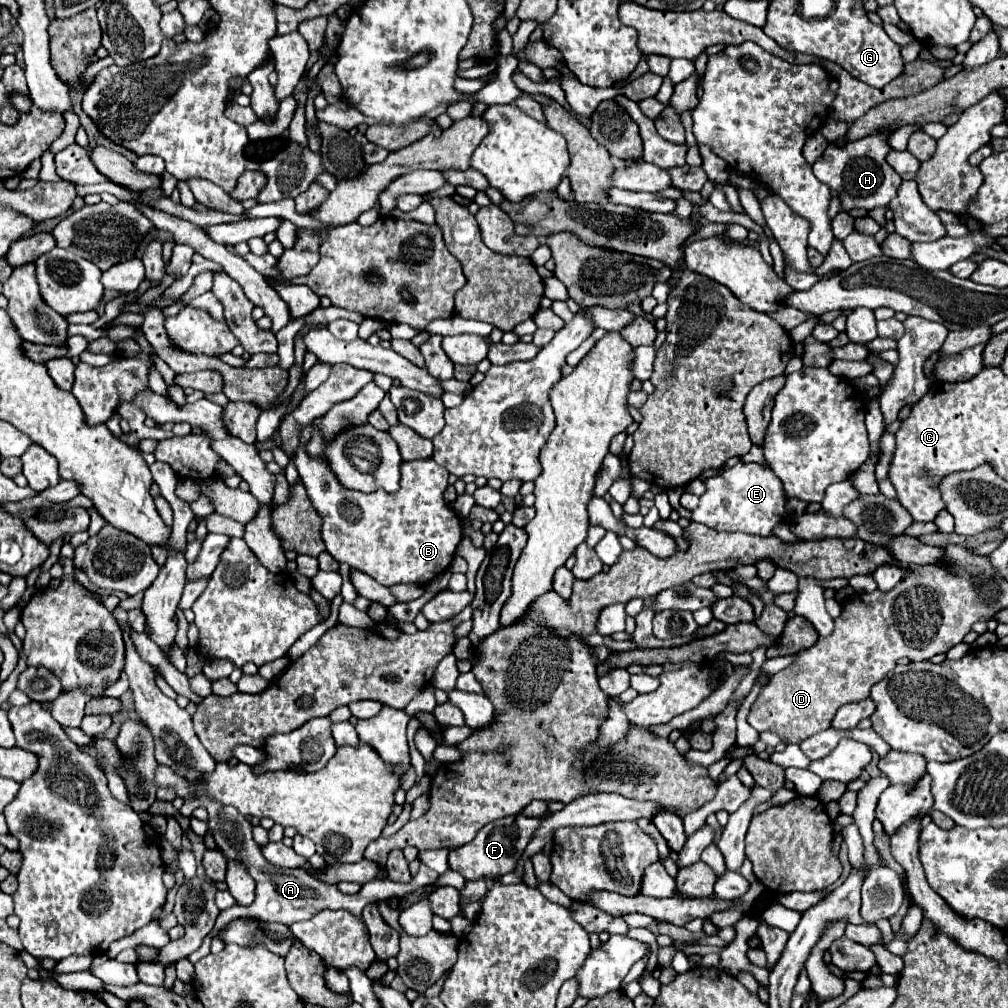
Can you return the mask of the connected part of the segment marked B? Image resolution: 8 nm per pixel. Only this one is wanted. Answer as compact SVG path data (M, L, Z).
M303 425L293 461L307 497L323 521L321 537L325 551L335 561L367 573L385 587L397 583L427 585L433 577L449 569L463 533L457 513L445 507L443 501L443 491L449 485L447 469L437 465L433 459L403 461L398 491L375 491L365 495L343 487L325 457L311 457L307 453L307 441L309 425Z

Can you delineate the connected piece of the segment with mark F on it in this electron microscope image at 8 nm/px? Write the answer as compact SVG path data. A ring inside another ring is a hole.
M519 813L519 815L497 819L489 825L485 825L469 845L449 851L449 857L447 857L449 869L461 873L467 881L499 879L505 873L513 873L527 843L533 839L535 831L539 829L539 821L541 821L539 817L525 817Z

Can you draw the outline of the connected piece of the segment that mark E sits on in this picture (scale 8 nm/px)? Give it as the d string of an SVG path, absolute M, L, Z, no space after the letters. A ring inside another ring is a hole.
M737 463L721 471L721 475L705 481L707 491L699 497L697 509L691 511L695 523L703 523L715 531L741 531L751 535L771 535L773 527L787 521L785 489L773 471L759 463Z

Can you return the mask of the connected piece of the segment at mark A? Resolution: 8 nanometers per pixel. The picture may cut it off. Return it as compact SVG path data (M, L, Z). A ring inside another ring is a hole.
M199 791L197 795L185 799L185 803L181 807L181 813L185 817L189 817L191 811L197 809L197 807L207 809L207 813L209 813L209 819L207 819L209 833L213 835L213 839L219 845L219 851L225 855L225 859L241 863L247 869L247 873L255 879L255 885L257 885L257 891L255 891L257 897L255 897L253 905L251 907L231 907L231 909L221 911L219 917L217 917L217 923L215 923L217 929L223 929L223 925L227 925L227 921L231 921L231 917L243 917L243 915L263 919L263 921L279 921L279 923L285 923L285 925L293 925L297 921L311 919L315 913L319 913L323 909L347 909L357 917L362 917L363 907L367 903L375 903L375 901L381 901L381 899L387 901L391 897L403 897L403 895L407 895L407 893L411 893L417 888L435 885L439 877L437 872L421 864L418 873L409 883L395 883L391 879L385 879L385 881L375 879L375 881L365 883L363 889L357 895L343 895L335 885L327 885L327 883L311 877L309 873L303 873L303 869L275 869L275 865L271 865L261 855L259 845L251 837L251 823L239 811L227 813L221 801L215 801L215 797Z

